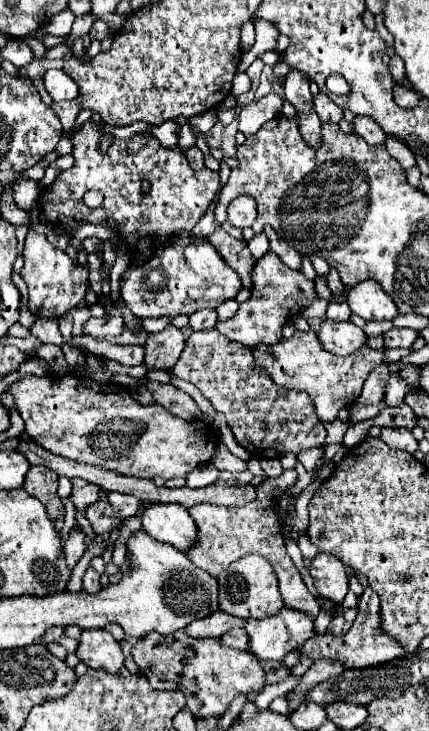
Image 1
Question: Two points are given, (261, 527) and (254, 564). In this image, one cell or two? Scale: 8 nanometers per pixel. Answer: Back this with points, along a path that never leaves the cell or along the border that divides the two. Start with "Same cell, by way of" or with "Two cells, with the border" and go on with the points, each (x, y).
Two cells, with the border (216, 578), (219, 578), (231, 563), (242, 559), (245, 555), (253, 553), (262, 555), (271, 563), (275, 570), (284, 606)

